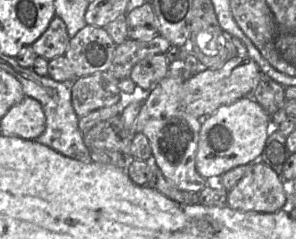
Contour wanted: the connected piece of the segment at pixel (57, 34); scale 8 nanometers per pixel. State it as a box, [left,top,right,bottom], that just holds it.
[31,16,70,60]

